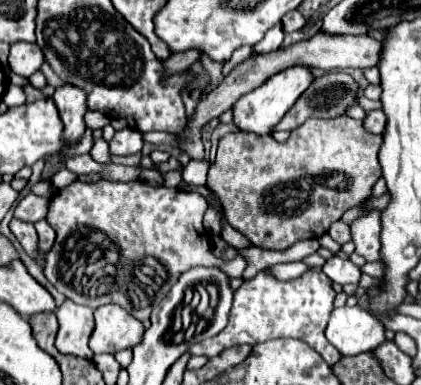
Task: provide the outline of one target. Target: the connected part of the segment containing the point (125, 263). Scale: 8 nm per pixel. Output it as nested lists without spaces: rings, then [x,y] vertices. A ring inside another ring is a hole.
[[[76,180],[70,186],[58,190],[58,194],[52,198],[52,210],[48,212],[46,220],[56,230],[56,242],[52,250],[46,254],[44,274],[58,292],[62,292],[68,300],[76,304],[90,306],[92,310],[96,310],[106,302],[114,302],[122,306],[126,312],[130,312],[134,318],[146,320],[152,312],[154,300],[158,298],[160,302],[168,294],[172,284],[178,282],[180,274],[194,266],[220,268],[230,278],[242,276],[246,268],[246,260],[242,256],[236,256],[232,260],[222,260],[212,254],[208,242],[208,230],[202,224],[206,208],[208,202],[202,196],[194,192],[184,192],[180,188],[152,188],[150,184],[140,180],[134,182],[98,180],[90,184]],[[148,256],[156,258],[166,270],[166,276],[158,284],[142,284],[136,276],[138,264]]]

